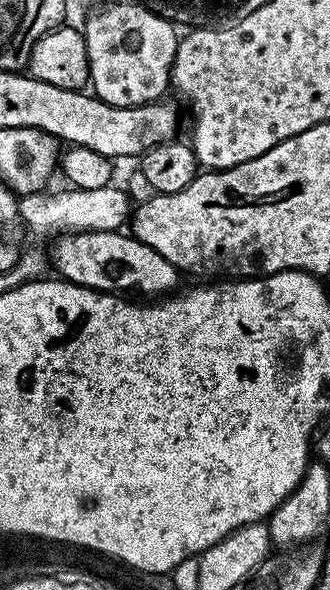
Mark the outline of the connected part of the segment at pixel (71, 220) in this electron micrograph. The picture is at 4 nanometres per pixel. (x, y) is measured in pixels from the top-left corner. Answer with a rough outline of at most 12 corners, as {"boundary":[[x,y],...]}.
{"boundary":[[109,184],[25,194],[18,214],[51,239],[120,230],[128,198]]}

